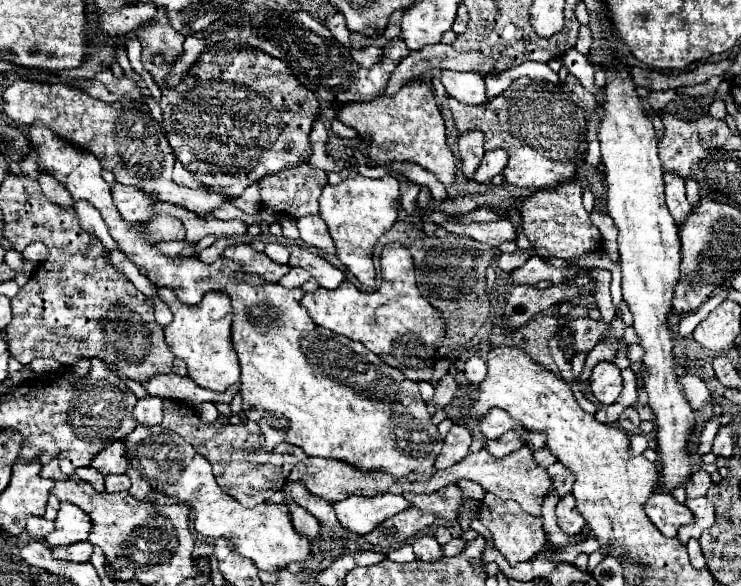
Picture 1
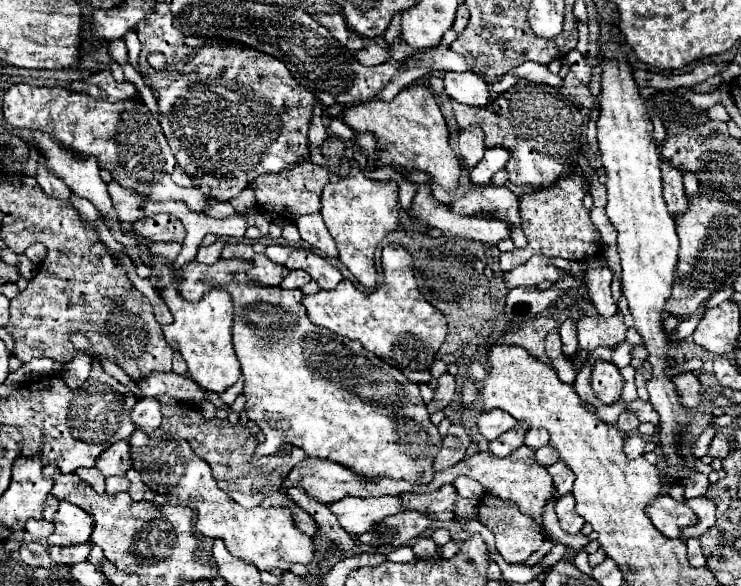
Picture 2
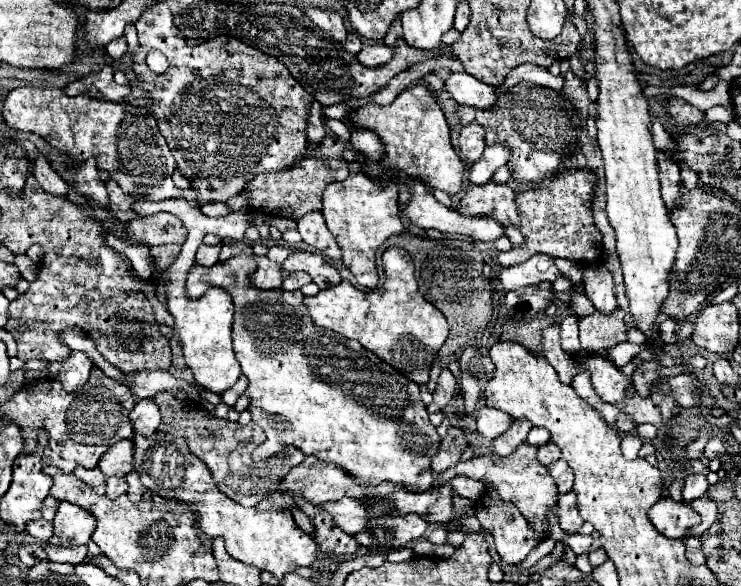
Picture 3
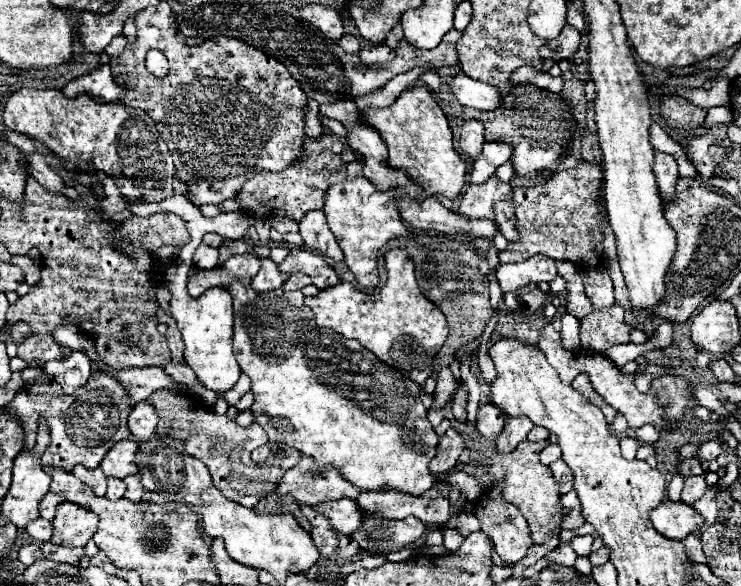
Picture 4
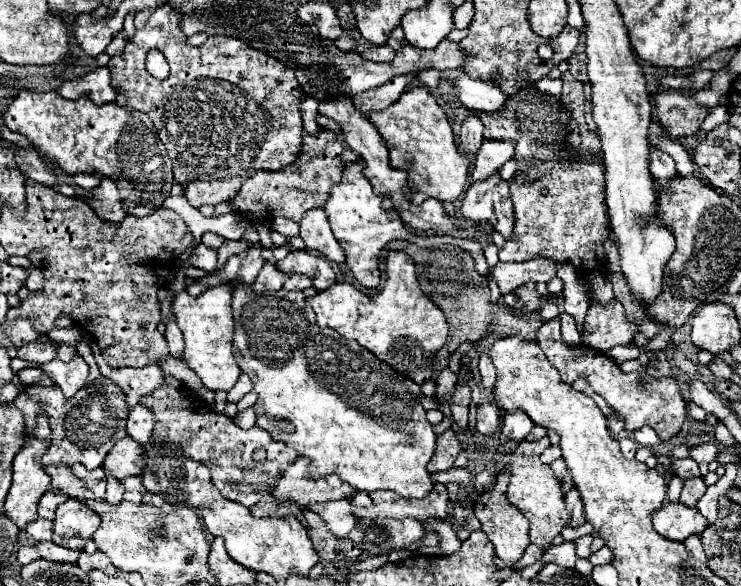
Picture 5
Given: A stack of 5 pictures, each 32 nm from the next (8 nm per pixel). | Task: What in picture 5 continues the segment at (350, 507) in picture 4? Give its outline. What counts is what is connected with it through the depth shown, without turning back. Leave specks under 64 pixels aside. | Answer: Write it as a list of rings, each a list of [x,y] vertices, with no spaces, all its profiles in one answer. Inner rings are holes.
[[[334,500],[334,502],[322,502],[322,504],[310,504],[306,510],[312,510],[312,512],[316,512],[322,520],[324,520],[324,524],[326,524],[326,528],[328,528],[328,532],[332,532],[334,536],[338,536],[338,538],[346,538],[346,534],[356,526],[356,518],[350,514],[350,510],[352,510],[352,504],[350,504],[350,500]]]

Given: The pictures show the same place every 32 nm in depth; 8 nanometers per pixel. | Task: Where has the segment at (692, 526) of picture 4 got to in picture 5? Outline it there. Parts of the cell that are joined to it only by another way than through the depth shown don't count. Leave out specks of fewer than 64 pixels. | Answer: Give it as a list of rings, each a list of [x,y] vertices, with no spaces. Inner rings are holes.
[[[666,502],[654,514],[654,530],[660,536],[676,542],[684,542],[688,536],[702,534],[706,526],[708,526],[708,520],[696,508],[688,508],[680,502],[676,504]]]

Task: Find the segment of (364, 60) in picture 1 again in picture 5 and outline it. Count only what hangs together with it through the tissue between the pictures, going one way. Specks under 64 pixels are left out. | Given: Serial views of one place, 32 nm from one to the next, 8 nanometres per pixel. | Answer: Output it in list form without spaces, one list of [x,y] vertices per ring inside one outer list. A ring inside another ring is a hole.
[[[386,44],[386,46],[372,46],[372,48],[368,48],[362,54],[362,58],[370,60],[370,62],[390,62],[394,58],[394,54],[396,52]]]

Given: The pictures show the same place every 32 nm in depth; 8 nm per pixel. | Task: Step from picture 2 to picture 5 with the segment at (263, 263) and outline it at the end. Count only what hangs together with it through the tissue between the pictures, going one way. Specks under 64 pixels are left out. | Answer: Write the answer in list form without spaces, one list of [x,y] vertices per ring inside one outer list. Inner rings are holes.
[[[266,262],[266,264],[262,266],[262,270],[260,270],[256,282],[252,284],[252,290],[258,292],[258,294],[262,294],[262,292],[266,292],[266,290],[280,290],[286,280],[288,280],[286,274],[278,272],[274,264]]]

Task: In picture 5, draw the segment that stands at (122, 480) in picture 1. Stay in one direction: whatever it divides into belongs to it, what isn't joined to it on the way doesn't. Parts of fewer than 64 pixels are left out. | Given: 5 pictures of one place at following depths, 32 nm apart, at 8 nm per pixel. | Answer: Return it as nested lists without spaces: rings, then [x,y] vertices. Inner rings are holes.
[[[108,476],[106,482],[108,482],[108,486],[106,486],[106,496],[104,496],[104,498],[106,498],[110,504],[120,504],[122,494],[124,494],[124,486],[120,484],[120,480],[116,480],[116,478],[112,478],[112,476]]]

